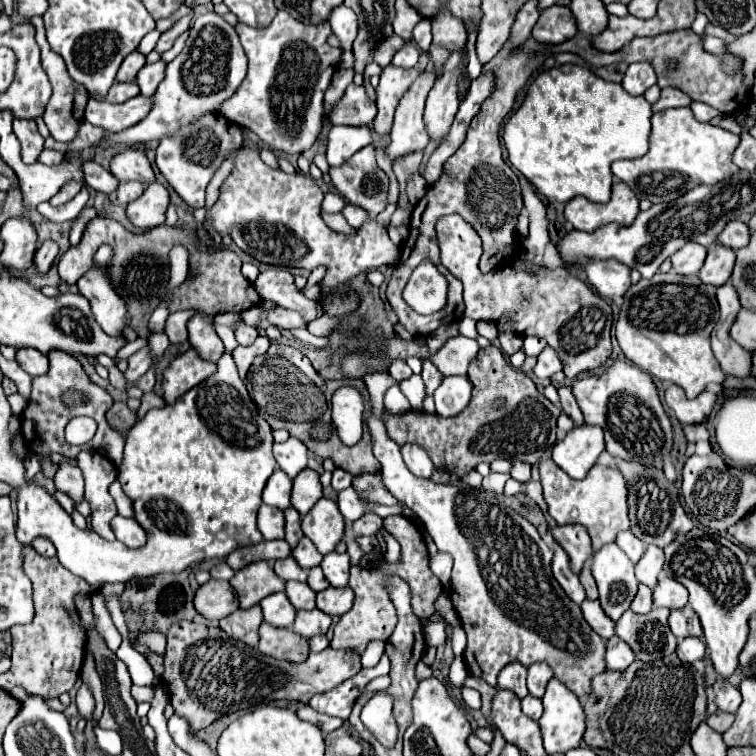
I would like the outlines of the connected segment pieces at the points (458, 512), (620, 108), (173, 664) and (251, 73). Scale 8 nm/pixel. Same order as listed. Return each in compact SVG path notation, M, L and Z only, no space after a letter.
M374 372L366 376L366 386L370 392L370 402L372 402L372 416L368 418L368 428L374 438L374 456L382 464L382 484L386 486L386 490L414 512L414 516L428 530L438 550L450 554L454 560L450 598L460 616L462 628L466 630L466 636L468 636L468 644L464 650L468 672L484 678L490 686L496 686L498 672L510 662L520 662L526 668L532 666L534 662L546 662L554 670L554 676L584 702L590 690L592 676L606 670L604 640L586 624L586 620L582 618L580 606L568 600L560 584L554 580L552 570L550 570L552 554L554 554L552 548L540 538L538 530L524 516L520 516L506 504L500 504L496 496L490 496L484 490L476 492L472 488L464 488L462 484L460 486L436 484L434 480L416 478L406 468L402 454L400 454L400 446L386 436L382 420L380 420L380 412L384 408L382 404L384 394L394 384L396 380L390 374Z
M564 64L540 72L532 80L520 108L504 122L502 140L514 168L548 200L568 202L574 196L586 196L590 202L608 202L612 188L610 164L618 158L640 158L648 152L650 116L652 108L643 95L630 96L620 84L600 80L584 66Z
M182 620L168 630L164 668L162 680L166 684L170 704L178 716L188 720L190 732L196 734L218 718L240 708L256 708L272 700L296 700L306 704L314 694L328 692L352 678L360 670L360 656L354 652L336 652L326 648L318 654L310 652L308 660L302 664L292 664L264 656L258 648L230 638L220 628Z
M278 10L268 28L256 30L238 23L235 30L248 56L248 74L236 94L218 106L218 112L250 128L272 150L302 154L322 132L324 92L342 54L342 50L328 44L330 24L304 26L288 12Z

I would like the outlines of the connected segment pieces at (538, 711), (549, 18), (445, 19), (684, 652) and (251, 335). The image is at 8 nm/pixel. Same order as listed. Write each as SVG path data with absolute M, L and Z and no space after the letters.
M528 694L526 698L522 698L522 712L524 712L528 718L538 720L538 718L542 716L542 700Z
M550 6L542 10L532 38L540 44L560 44L576 34L576 18L568 6Z
M440 12L440 16L432 18L432 36L434 44L444 44L452 50L466 42L466 28L460 18L454 18L450 12Z
M688 636L684 640L678 642L678 648L676 648L676 654L682 662L694 662L694 660L702 660L704 658L704 642L700 638L694 638L694 636Z
M240 324L238 330L236 330L236 340L240 346L250 346L254 340L258 338L258 330L252 328L252 326L246 326L246 324Z

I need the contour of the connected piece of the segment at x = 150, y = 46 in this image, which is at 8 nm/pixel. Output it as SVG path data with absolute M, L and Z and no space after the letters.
M152 30L142 42L140 42L140 46L138 46L138 52L140 54L150 54L152 50L154 50L154 46L156 46L156 42L158 42L158 38L160 38L160 32L158 30Z

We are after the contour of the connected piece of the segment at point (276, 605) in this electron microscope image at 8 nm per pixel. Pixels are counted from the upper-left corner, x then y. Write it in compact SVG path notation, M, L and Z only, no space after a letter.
M284 592L264 598L260 606L264 612L264 622L278 626L278 628L292 628L296 610L292 608L292 604L288 604L288 598L284 596Z

